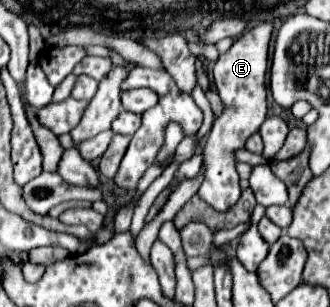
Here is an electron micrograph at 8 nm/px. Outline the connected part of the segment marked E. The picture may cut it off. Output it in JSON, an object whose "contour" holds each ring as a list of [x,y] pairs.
{"contour":[[[262,22],[260,26],[246,30],[226,54],[220,54],[218,62],[214,64],[214,84],[220,90],[220,96],[226,104],[224,114],[214,120],[214,126],[208,134],[208,142],[204,146],[204,164],[206,164],[206,178],[200,186],[200,198],[208,202],[218,212],[230,210],[240,198],[240,176],[234,170],[234,156],[232,152],[242,148],[246,138],[258,132],[260,122],[266,114],[266,66],[268,66],[268,42],[272,34],[272,22]]]}

